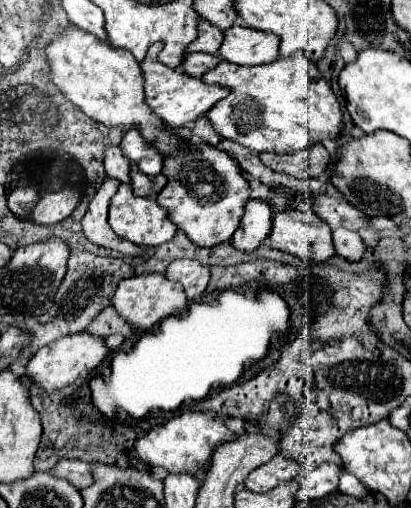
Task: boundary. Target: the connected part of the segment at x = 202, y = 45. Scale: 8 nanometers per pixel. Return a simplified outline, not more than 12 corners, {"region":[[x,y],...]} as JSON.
{"region":[[199,22],[199,36],[187,52],[217,54],[223,42],[221,28]]}

